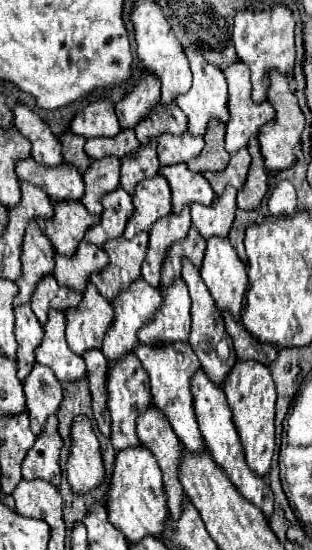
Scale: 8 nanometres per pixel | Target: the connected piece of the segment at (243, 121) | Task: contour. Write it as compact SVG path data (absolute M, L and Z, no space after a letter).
M243 62L225 70L229 84L229 112L231 120L227 122L225 148L229 154L237 148L247 148L251 138L259 136L259 130L269 124L275 116L275 108L269 102L255 104L251 100L251 78L249 68Z

